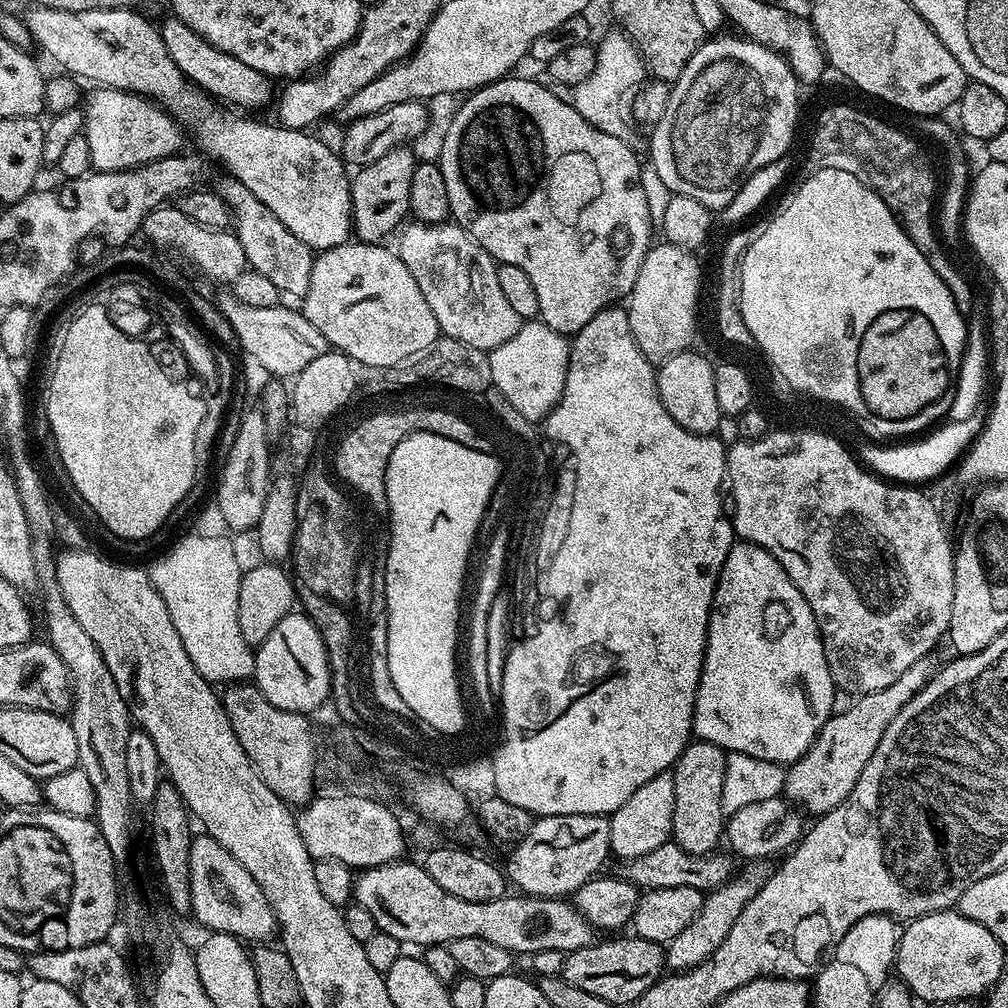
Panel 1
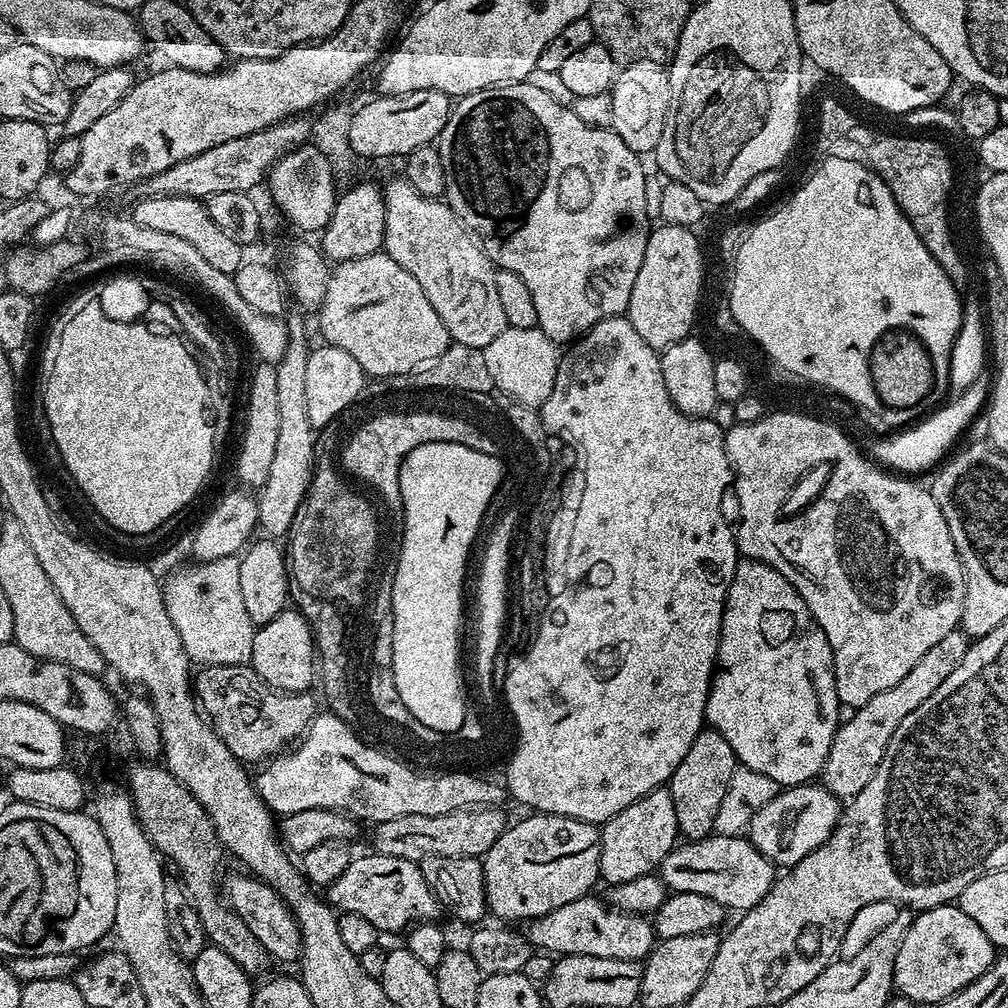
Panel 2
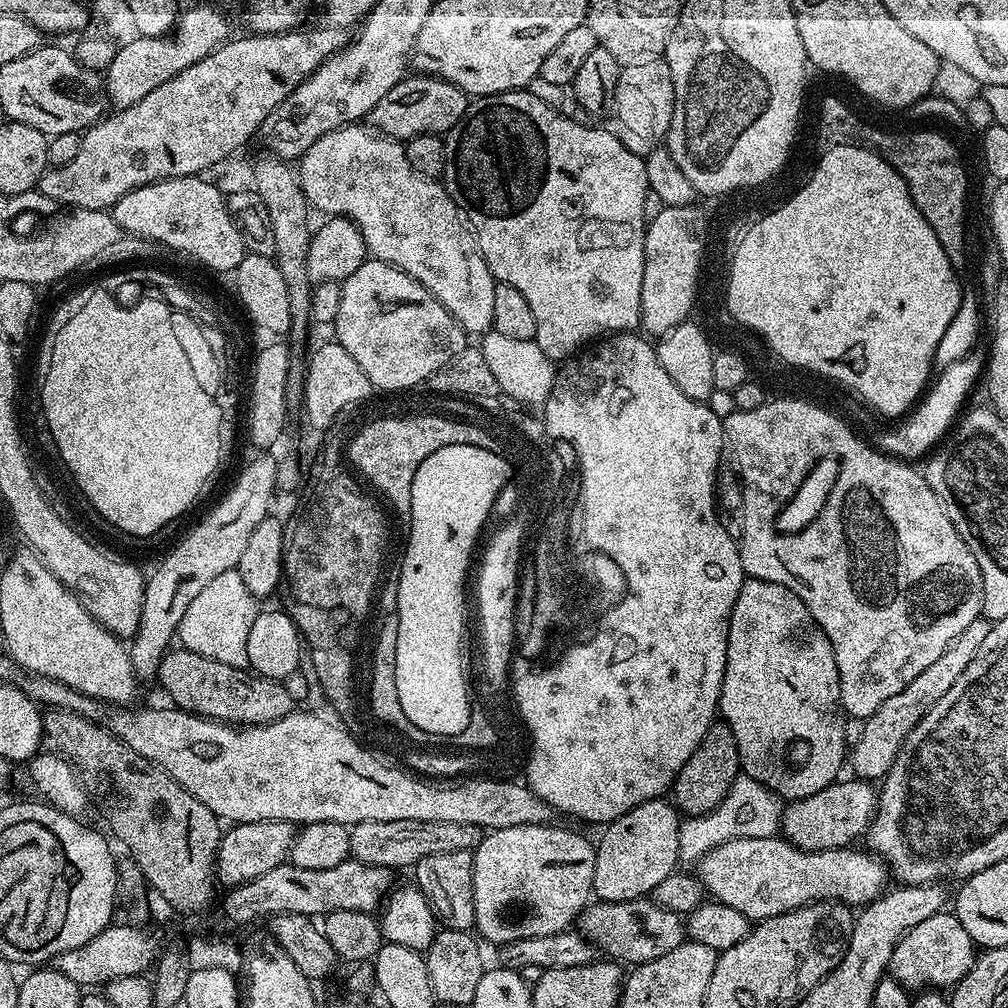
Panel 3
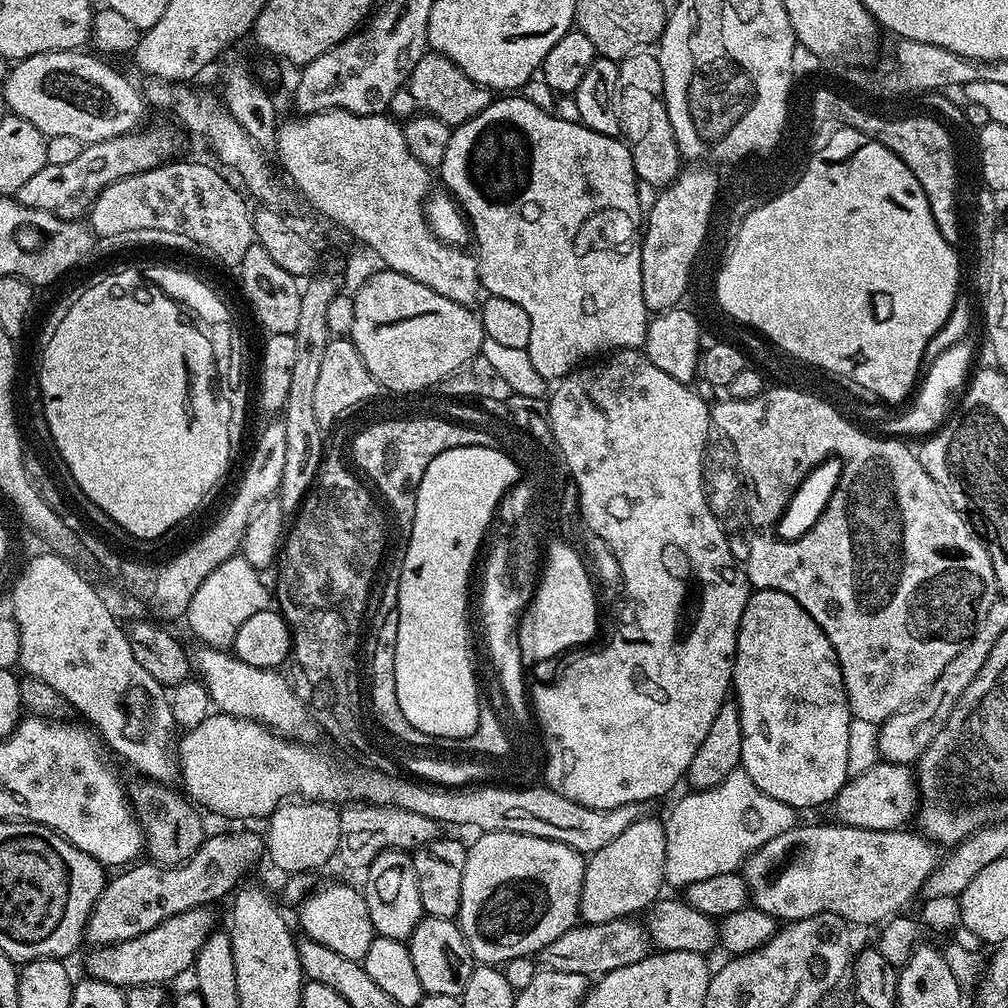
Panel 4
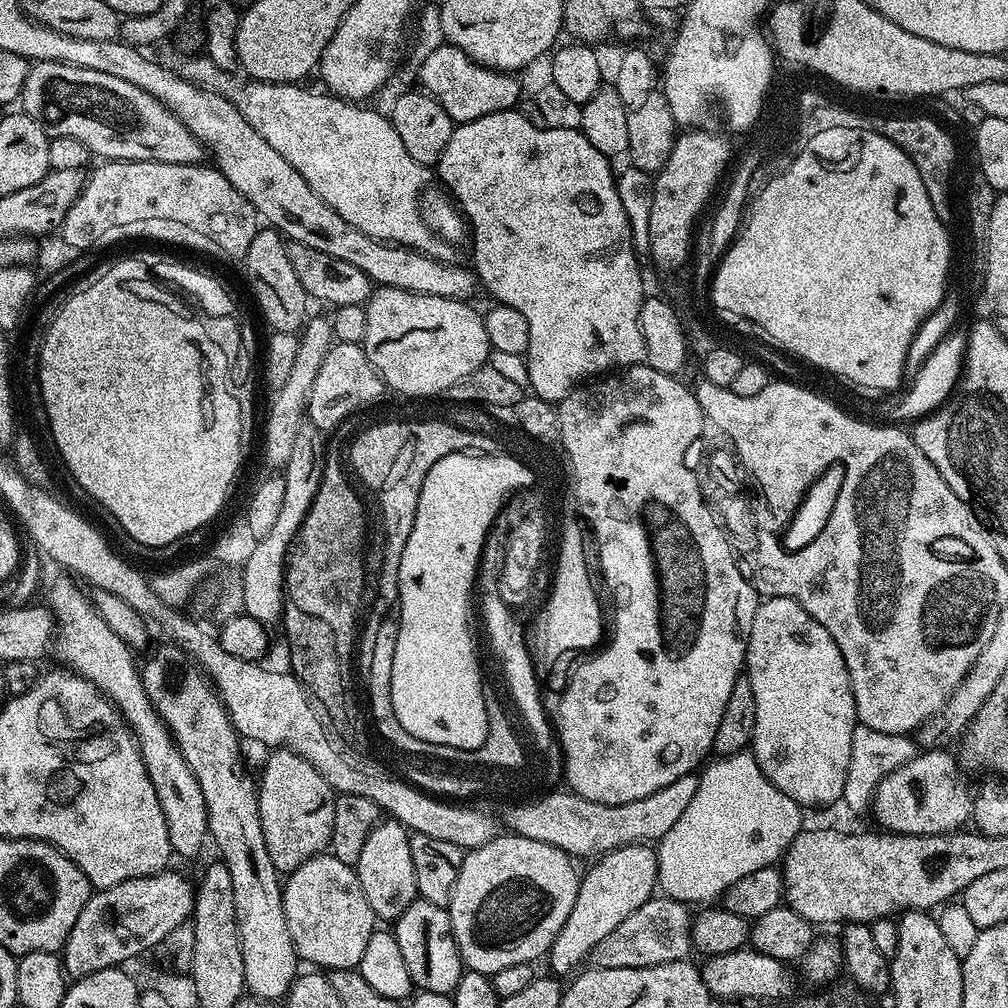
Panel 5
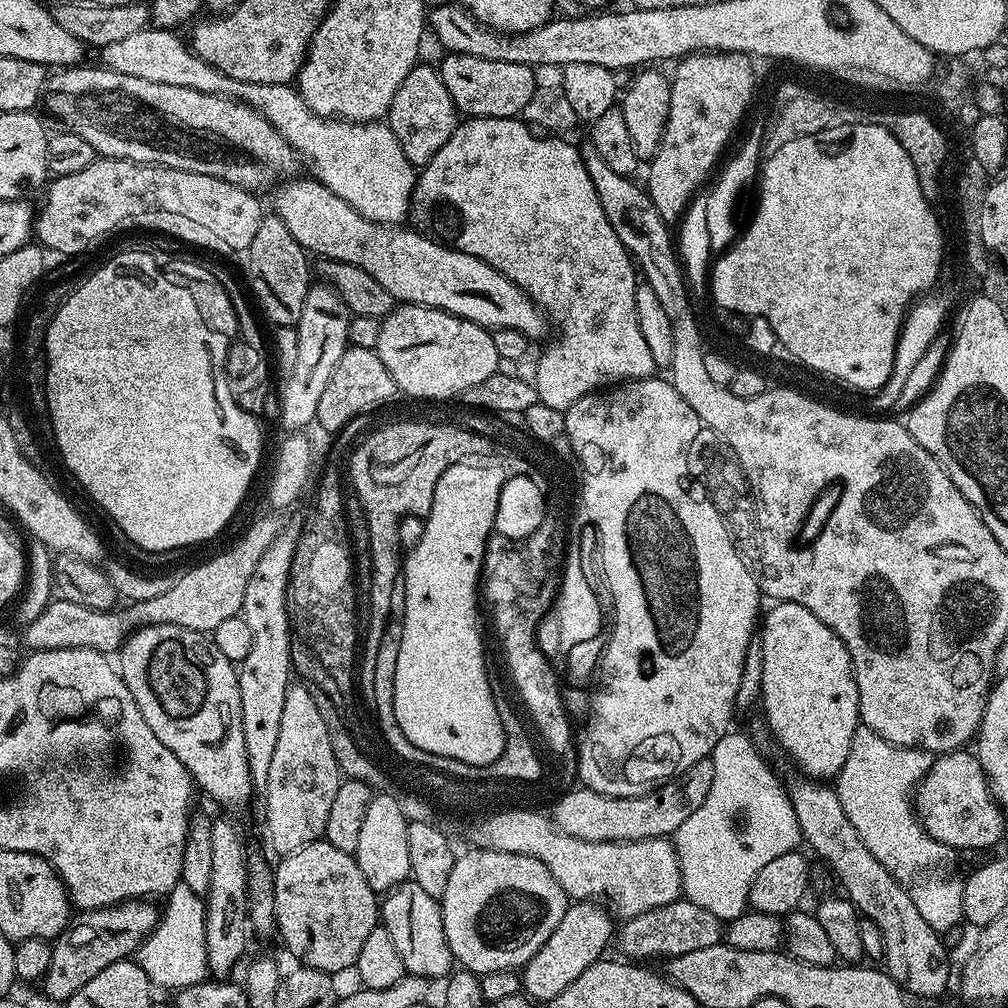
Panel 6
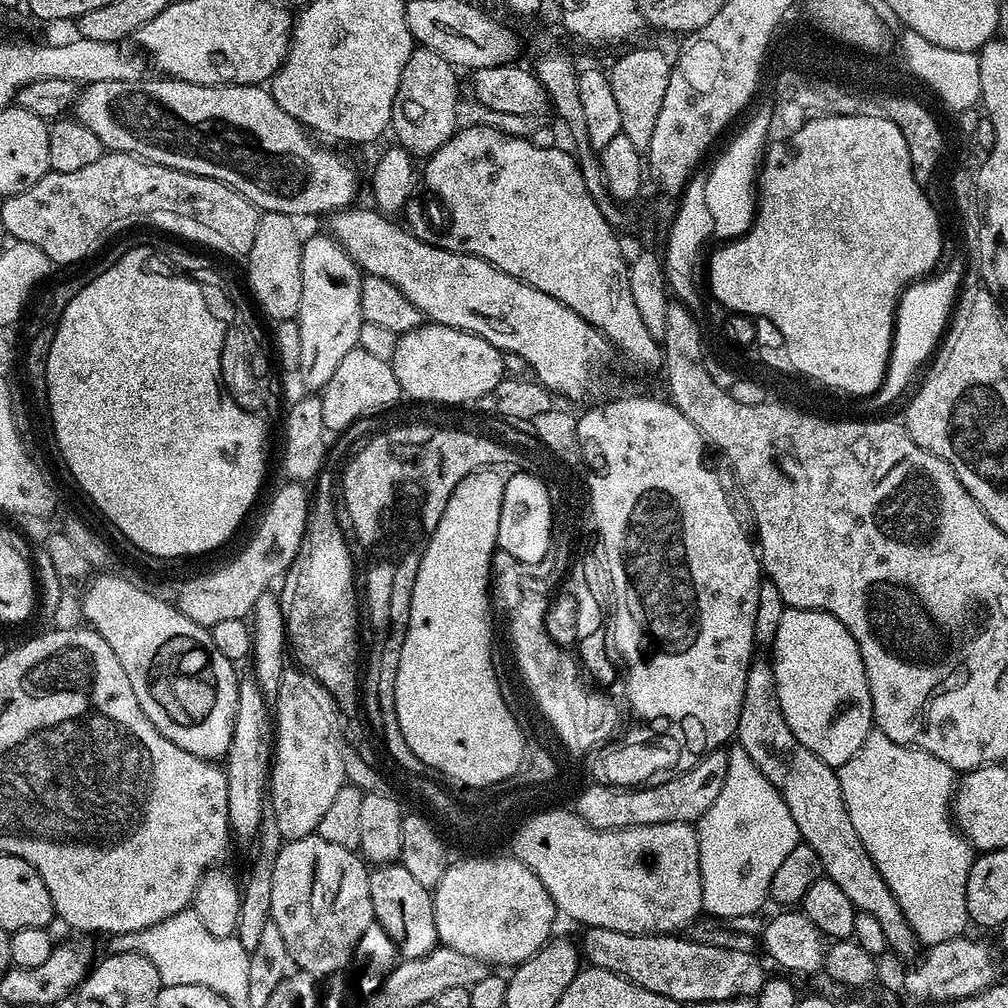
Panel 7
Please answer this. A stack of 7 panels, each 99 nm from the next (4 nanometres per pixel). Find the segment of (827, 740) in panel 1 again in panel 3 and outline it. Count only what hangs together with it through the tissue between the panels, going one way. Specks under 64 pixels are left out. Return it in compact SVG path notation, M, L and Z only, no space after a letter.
M984 618L970 622L970 626L962 630L962 634L958 634L958 638L950 642L950 646L946 646L938 662L926 666L926 670L922 670L922 674L918 674L918 678L914 678L914 682L906 686L906 690L894 694L894 698L886 698L886 702L882 702L882 706L878 706L878 710L874 710L874 714L864 721L862 738L858 738L850 752L850 768L852 764L853 770L856 771L853 773L859 779L869 782L883 781L910 730L914 730L914 726L918 726L930 706L934 706L934 702L938 702L938 698L942 698L942 694L946 694L946 690L950 690L950 686L958 682L962 670L966 670L966 666L974 662L982 642L986 642L989 627L989 621Z

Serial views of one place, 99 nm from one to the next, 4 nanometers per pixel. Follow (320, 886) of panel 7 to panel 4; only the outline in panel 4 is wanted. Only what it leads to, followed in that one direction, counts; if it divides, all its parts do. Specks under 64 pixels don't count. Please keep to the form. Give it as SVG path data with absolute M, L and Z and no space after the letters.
M328 884L325 888L319 888L299 905L303 935L337 951L344 958L363 961L366 950L370 950L370 942L377 935L370 922L370 910L366 910L363 891L348 884Z

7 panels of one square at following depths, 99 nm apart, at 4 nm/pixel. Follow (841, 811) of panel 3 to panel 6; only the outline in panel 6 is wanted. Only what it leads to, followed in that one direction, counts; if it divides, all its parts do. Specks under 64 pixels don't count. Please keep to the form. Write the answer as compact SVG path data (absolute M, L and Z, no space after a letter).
M971 751L946 752L937 755L930 770L916 786L916 814L924 830L948 848L992 848L1004 836L1005 809L996 802L992 787Z

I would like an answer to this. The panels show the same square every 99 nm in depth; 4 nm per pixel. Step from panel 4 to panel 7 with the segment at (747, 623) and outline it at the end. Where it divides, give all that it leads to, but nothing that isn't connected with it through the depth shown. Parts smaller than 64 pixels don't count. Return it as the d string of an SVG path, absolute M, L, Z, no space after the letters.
M785 607L770 651L770 663L778 690L778 706L782 710L782 718L786 718L786 726L794 730L794 738L798 738L806 750L818 754L822 762L838 770L850 762L854 754L858 754L858 746L862 746L862 742L866 742L866 734L874 730L870 686L866 682L866 666L862 666L858 642L854 642L850 630L846 630L846 626L842 626L842 622L838 622L838 618L828 612L822 612L819 608Z

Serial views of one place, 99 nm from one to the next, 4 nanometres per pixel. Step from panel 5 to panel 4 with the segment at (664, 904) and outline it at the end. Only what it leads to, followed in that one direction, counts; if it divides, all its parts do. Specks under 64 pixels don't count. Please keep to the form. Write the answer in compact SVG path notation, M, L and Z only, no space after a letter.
M632 918L611 920L605 924L577 923L562 938L550 942L538 954L538 960L544 968L553 968L559 972L582 974L589 978L599 978L610 974L610 970L622 970L634 966L650 954L650 937L643 927L636 925Z

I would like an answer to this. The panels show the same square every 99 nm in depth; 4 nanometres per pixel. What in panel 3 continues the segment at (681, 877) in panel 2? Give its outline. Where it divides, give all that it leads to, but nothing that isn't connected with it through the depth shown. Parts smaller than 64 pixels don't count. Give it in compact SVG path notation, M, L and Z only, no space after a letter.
M779 835L766 838L734 838L730 842L722 842L722 846L714 846L714 850L707 852L701 860L695 861L694 875L711 899L726 906L734 906L734 910L746 914L749 922L759 922L817 902L863 906L884 895L890 884L890 873L879 856L863 847L856 847L860 846L807 852L796 848L789 840Z

